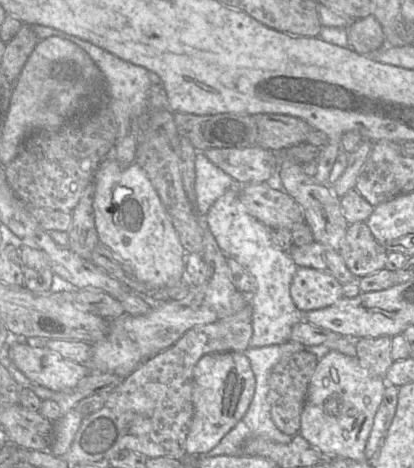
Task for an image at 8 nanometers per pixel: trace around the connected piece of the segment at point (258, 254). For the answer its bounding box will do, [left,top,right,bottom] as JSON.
[206,181,304,347]

